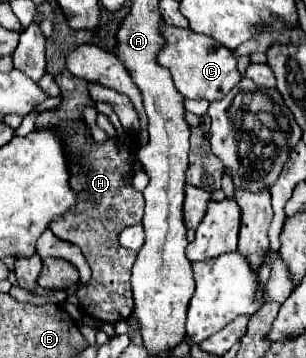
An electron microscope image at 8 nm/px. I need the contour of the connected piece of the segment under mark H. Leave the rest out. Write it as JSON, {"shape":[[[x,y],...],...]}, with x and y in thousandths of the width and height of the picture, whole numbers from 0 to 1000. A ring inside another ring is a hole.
{"shape":[[[239,215],[239,243],[219,249],[219,237],[206,243],[199,232],[199,249],[206,249],[199,260],[206,288],[167,310],[134,316],[114,338],[114,355],[199,349],[199,366],[212,383],[212,416],[225,439],[225,466],[232,466],[232,517],[239,517],[239,534],[252,539],[252,573],[225,595],[206,595],[199,606],[186,606],[186,617],[173,617],[160,640],[206,673],[219,673],[219,645],[232,645],[225,673],[265,690],[304,757],[297,785],[271,807],[258,807],[258,830],[252,830],[271,874],[337,902],[382,902],[382,897],[428,885],[435,874],[435,824],[428,824],[422,774],[428,774],[435,729],[448,718],[448,701],[428,701],[389,684],[382,651],[395,651],[395,640],[408,640],[415,628],[461,623],[474,561],[467,561],[461,534],[402,511],[402,489],[428,483],[422,427],[415,427],[402,388],[389,388],[389,399],[356,388],[337,405],[284,399],[271,388],[271,366],[245,366],[239,355],[212,344],[232,332],[258,332],[265,327],[258,310],[278,293],[304,293],[291,288],[284,226]],[[219,254],[239,254],[239,260],[219,260]]]}

